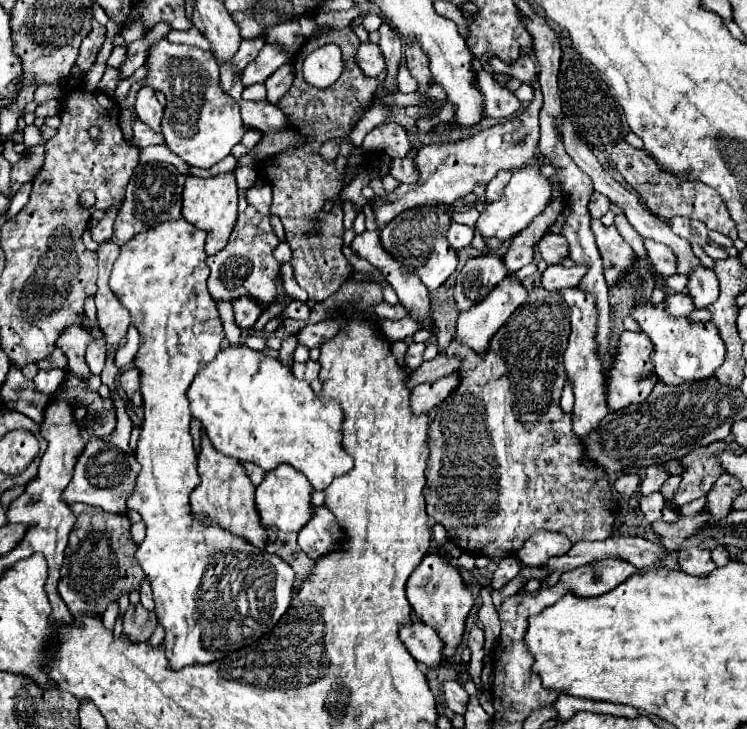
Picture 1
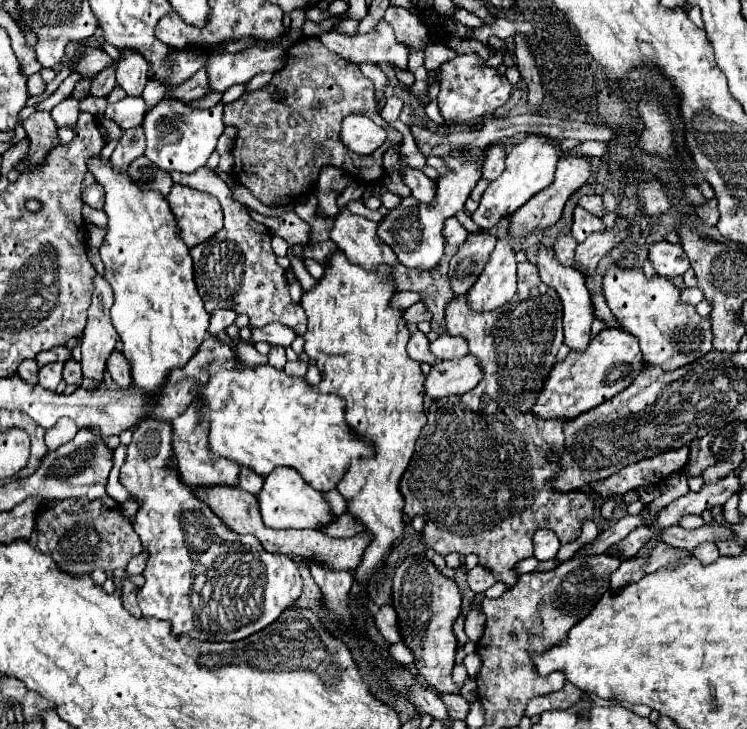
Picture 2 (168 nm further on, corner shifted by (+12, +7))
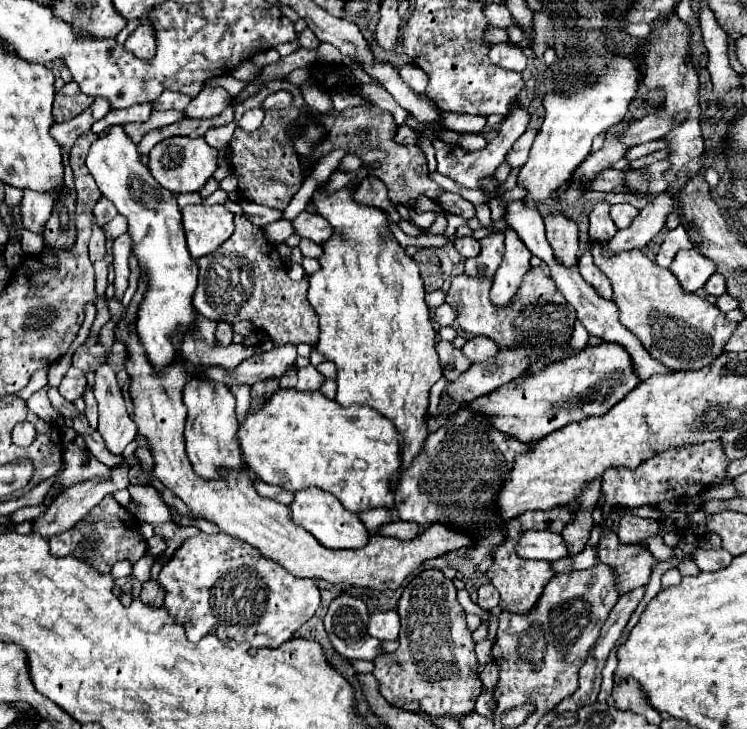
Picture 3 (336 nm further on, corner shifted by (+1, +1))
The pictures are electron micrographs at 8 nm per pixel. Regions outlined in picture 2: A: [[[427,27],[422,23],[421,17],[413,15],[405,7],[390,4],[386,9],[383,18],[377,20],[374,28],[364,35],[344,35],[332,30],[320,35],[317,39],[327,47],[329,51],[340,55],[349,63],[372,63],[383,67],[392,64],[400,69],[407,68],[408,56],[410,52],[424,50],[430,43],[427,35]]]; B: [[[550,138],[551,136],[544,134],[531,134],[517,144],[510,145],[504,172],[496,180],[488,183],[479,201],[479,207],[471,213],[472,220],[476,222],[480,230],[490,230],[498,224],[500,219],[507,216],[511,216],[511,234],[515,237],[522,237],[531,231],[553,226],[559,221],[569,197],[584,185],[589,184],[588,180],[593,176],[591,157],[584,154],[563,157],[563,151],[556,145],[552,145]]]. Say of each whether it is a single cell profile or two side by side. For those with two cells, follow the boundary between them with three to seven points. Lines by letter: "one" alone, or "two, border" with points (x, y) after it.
A: two, border (382, 18), (392, 27), (395, 38), (409, 52)
B: two, border (563, 157), (556, 163), (552, 182), (510, 215)

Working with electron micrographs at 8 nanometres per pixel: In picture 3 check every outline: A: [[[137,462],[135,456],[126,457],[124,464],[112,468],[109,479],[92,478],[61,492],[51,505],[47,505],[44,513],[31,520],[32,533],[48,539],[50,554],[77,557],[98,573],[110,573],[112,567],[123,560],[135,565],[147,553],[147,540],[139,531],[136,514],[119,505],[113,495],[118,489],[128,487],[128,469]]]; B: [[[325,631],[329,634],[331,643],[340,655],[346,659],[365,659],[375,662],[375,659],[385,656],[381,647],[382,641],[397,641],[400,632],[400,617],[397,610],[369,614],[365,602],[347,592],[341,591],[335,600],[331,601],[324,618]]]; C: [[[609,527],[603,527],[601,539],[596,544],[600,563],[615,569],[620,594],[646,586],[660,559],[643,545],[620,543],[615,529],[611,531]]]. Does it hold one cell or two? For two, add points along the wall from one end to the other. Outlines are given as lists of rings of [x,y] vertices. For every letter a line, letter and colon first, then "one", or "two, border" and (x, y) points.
A: two, border (112, 495), (108, 493), (70, 528), (56, 533), (48, 540)
B: two, border (370, 615), (367, 631), (381, 641)
C: one

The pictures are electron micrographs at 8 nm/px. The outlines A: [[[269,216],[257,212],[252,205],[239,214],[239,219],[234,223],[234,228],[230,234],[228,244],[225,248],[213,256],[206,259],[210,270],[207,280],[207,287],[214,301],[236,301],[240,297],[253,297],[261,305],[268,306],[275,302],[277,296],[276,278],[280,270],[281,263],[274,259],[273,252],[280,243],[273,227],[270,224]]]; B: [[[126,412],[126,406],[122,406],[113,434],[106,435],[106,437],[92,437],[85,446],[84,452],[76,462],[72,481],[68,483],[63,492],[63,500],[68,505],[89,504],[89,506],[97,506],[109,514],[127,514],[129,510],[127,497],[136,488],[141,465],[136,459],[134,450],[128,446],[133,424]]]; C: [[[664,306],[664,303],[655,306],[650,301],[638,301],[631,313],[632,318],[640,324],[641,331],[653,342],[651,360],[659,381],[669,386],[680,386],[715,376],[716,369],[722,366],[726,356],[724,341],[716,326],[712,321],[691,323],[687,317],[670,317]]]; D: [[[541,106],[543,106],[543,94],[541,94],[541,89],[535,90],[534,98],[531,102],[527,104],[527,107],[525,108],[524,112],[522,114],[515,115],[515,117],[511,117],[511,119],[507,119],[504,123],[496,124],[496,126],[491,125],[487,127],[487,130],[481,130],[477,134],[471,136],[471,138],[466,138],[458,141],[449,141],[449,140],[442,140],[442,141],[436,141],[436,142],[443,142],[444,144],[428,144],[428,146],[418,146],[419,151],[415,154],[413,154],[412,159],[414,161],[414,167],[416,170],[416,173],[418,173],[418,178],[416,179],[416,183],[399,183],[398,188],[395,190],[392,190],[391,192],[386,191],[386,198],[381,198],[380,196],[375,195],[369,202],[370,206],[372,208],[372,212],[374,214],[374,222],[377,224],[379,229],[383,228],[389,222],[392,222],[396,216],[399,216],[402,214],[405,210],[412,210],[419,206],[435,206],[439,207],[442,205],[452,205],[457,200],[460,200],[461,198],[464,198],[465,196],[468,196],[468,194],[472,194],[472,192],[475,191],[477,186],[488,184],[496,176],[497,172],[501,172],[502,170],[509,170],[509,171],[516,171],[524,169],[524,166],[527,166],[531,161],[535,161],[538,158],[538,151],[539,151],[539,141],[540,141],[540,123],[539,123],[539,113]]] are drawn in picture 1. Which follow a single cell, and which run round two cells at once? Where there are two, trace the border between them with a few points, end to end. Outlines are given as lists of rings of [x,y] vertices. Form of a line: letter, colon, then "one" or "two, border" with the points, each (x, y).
A: one
B: one
C: one
D: one

